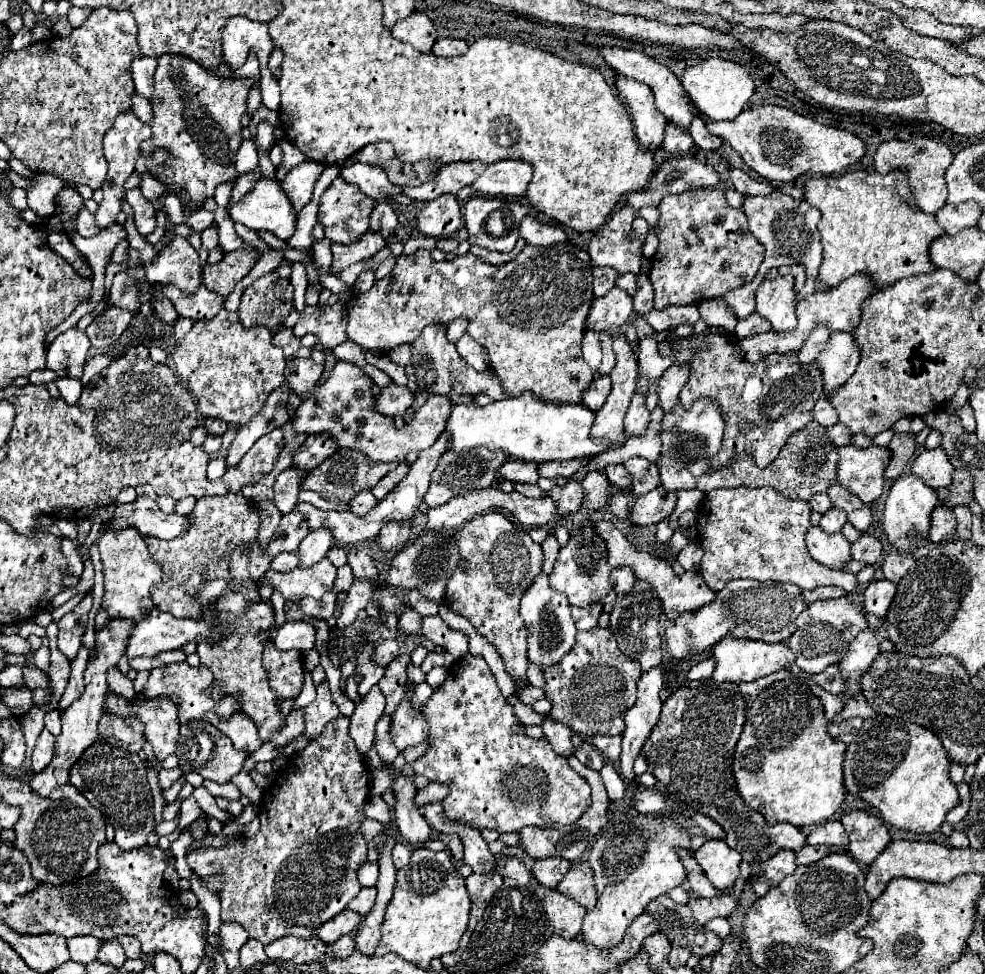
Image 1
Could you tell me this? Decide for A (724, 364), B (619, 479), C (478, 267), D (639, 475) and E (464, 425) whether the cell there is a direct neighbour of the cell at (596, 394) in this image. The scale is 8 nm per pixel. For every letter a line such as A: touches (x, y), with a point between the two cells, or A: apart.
A: apart
B: apart
C: touches (585, 390)
D: apart
E: touches (588, 407)

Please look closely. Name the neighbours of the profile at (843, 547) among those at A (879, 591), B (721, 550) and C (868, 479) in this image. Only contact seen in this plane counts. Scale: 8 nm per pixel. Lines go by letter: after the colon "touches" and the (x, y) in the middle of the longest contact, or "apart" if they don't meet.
A: apart
B: touches (815, 559)
C: apart

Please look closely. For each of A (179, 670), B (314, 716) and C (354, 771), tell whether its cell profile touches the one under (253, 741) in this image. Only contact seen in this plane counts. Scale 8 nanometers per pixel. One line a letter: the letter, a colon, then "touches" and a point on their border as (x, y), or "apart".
A: touches (220, 717)
B: apart
C: apart

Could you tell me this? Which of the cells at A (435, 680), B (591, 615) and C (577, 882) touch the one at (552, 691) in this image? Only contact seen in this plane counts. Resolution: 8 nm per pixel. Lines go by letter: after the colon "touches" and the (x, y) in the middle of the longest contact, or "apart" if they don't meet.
A: apart
B: touches (587, 630)
C: apart

